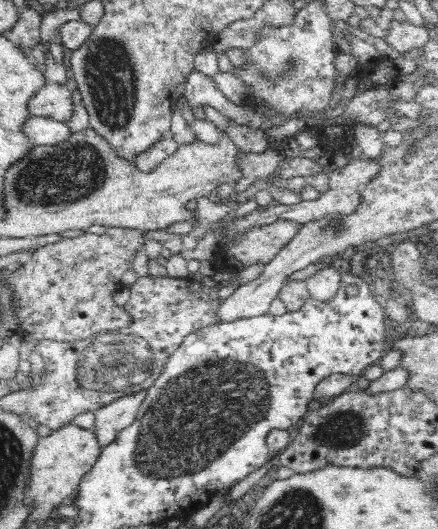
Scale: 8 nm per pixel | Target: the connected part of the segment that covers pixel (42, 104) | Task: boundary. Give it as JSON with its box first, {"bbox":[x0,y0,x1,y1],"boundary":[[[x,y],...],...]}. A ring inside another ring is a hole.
{"bbox":[29,82,75,124],"boundary":[[[47,82],[29,104],[30,114],[36,117],[49,117],[67,124],[75,113],[71,91],[65,84]]]}

